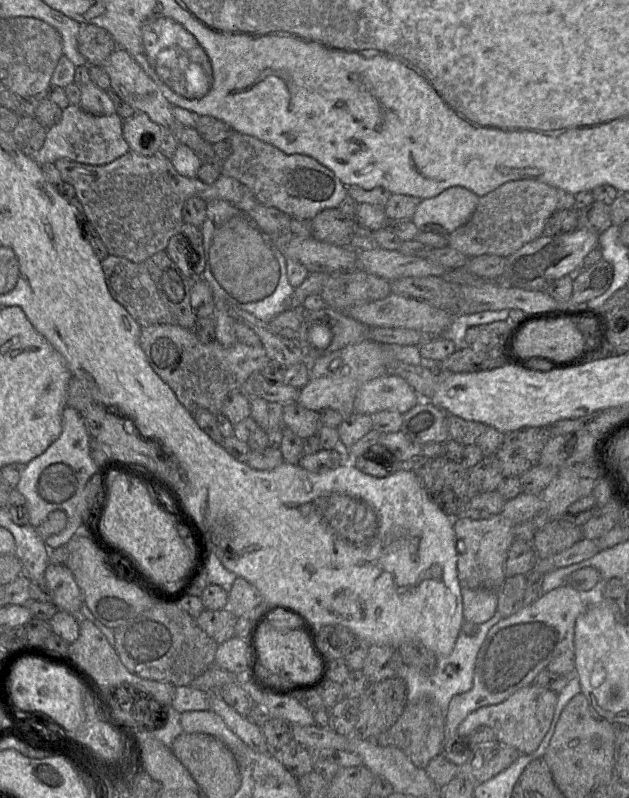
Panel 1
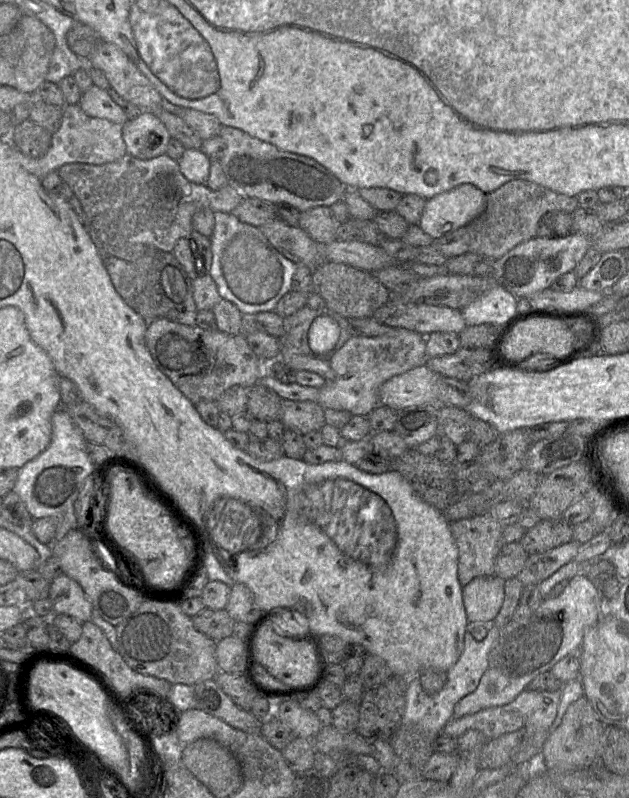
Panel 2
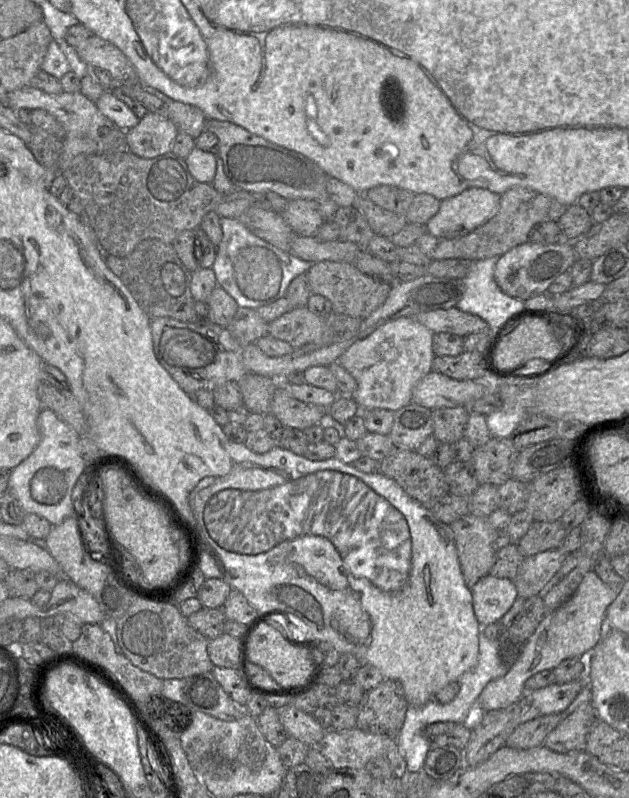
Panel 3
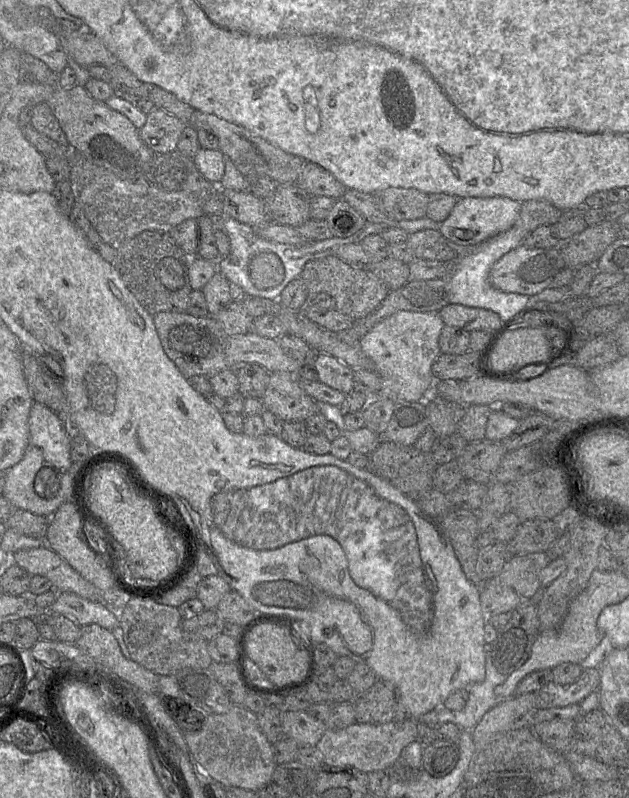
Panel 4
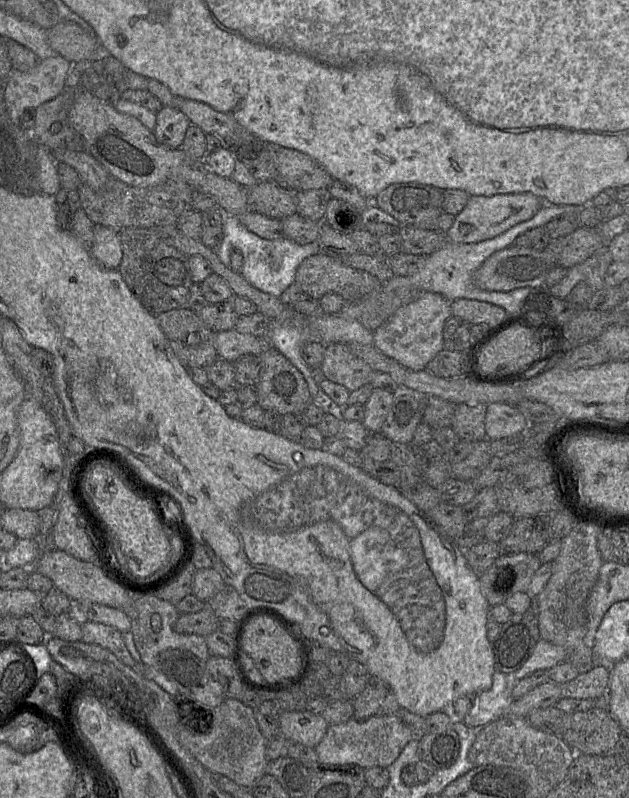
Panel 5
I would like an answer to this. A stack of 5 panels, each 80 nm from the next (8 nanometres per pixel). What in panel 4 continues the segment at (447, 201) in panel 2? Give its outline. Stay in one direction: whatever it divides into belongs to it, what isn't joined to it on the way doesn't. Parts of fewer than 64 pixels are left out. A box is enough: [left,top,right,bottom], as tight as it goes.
[438,197,521,246]

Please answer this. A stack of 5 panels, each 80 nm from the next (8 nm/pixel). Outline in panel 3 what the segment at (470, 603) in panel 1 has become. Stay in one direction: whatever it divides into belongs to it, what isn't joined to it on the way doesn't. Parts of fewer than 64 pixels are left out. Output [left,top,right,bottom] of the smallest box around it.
[471,573,518,626]

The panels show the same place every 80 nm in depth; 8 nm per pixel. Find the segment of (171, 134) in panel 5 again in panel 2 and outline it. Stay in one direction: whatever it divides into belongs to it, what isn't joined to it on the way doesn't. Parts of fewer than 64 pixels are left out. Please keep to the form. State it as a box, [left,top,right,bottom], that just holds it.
[122,111,171,159]

